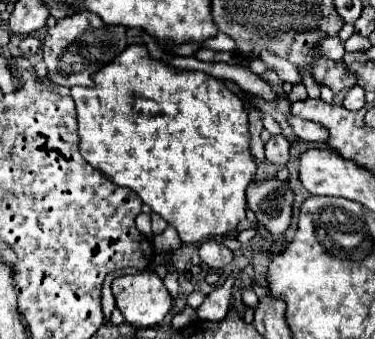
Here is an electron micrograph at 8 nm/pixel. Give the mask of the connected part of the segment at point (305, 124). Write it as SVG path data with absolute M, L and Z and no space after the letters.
M295 115L287 117L287 123L295 129L295 135L303 141L315 141L315 143L323 143L327 139L327 129L319 127L319 123L311 123L305 119L299 119Z

